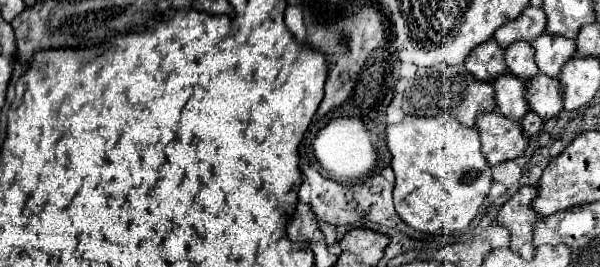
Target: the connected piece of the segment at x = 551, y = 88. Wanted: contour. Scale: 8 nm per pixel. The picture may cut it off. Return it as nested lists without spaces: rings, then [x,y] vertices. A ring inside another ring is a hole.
[[[537,74],[537,78],[525,82],[525,98],[533,112],[537,112],[543,120],[557,116],[563,110],[561,86],[557,78],[549,78],[545,74]]]

